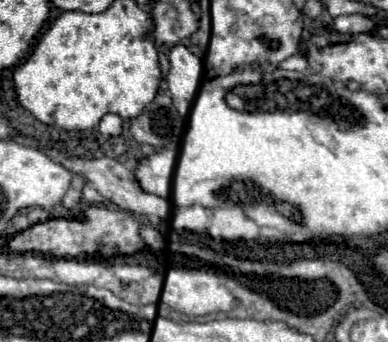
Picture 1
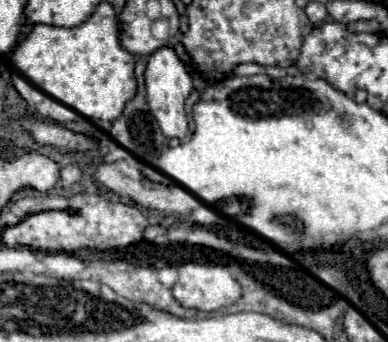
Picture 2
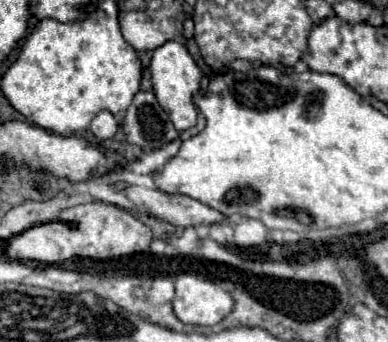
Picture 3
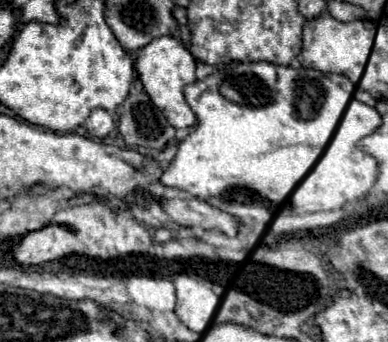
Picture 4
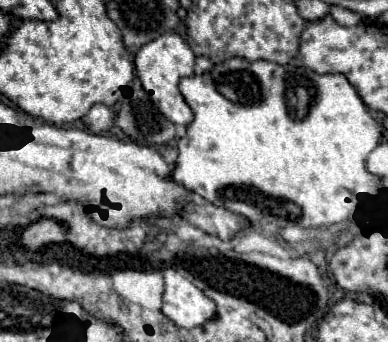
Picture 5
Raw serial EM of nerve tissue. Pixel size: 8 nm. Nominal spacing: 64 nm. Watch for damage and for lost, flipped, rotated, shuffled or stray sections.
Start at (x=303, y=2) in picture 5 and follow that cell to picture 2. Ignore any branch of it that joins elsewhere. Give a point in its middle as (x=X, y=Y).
(x=317, y=13)

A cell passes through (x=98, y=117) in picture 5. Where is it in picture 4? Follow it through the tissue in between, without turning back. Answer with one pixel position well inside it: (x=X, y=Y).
(x=101, y=123)

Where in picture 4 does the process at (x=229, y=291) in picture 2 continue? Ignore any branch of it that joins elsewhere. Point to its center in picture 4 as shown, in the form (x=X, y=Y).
(x=197, y=307)

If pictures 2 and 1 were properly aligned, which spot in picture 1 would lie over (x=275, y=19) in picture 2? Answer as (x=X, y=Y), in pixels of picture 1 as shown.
(x=269, y=16)

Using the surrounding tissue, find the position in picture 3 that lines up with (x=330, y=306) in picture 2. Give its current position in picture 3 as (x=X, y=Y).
(x=331, y=314)

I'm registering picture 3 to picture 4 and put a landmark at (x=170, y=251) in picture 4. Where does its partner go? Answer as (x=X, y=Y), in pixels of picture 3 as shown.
(x=171, y=252)

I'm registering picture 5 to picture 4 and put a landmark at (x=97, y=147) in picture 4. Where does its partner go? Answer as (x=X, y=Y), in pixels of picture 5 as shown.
(x=96, y=143)

